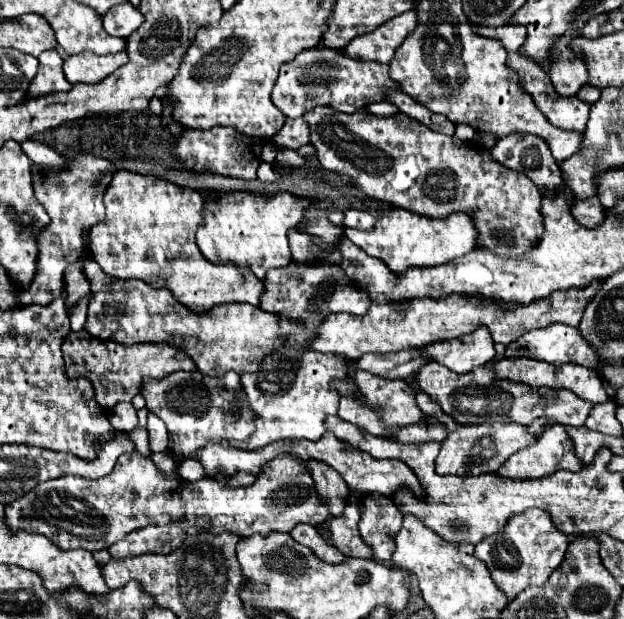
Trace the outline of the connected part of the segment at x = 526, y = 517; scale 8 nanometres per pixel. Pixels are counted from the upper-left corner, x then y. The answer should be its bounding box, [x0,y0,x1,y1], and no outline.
[474,509,570,601]

